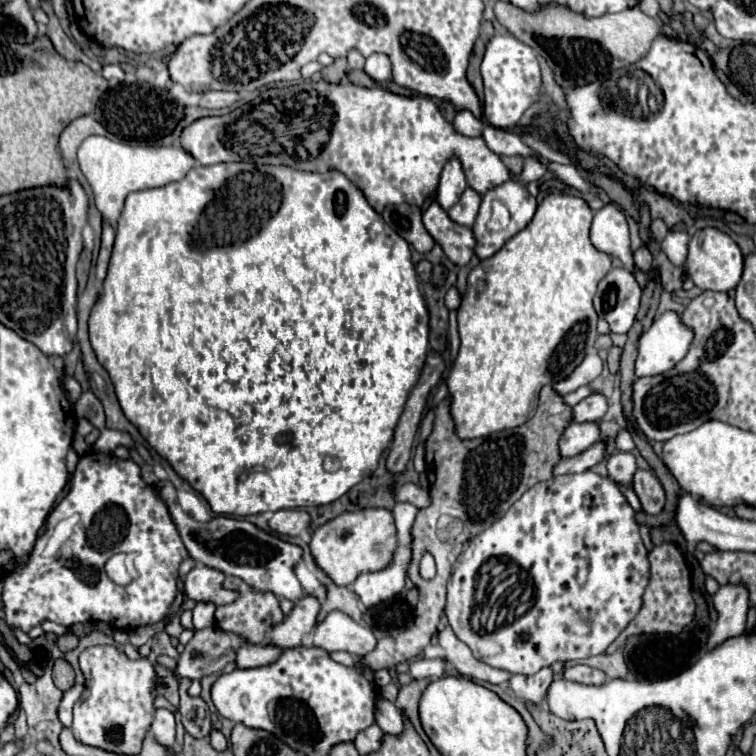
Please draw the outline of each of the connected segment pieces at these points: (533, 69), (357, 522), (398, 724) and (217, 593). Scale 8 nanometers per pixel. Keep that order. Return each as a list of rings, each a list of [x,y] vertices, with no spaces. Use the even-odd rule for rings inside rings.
[[[496,34],[488,42],[484,60],[482,60],[482,78],[484,78],[484,118],[496,128],[514,128],[522,114],[538,100],[540,94],[540,68],[534,50],[512,34]]]
[[[366,508],[360,512],[344,512],[334,520],[318,526],[312,534],[310,552],[320,570],[338,586],[352,584],[364,572],[378,572],[392,564],[398,546],[394,518],[384,508]]]
[[[378,696],[376,700],[376,724],[390,736],[398,736],[404,732],[404,716],[392,702],[382,696]]]
[[[194,566],[186,576],[186,596],[194,602],[214,602],[214,604],[230,604],[236,600],[234,590],[226,590],[222,586],[224,574],[208,568],[208,566]]]

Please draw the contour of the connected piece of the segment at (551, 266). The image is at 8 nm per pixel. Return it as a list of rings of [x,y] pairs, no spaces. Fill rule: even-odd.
[[[550,194],[540,202],[536,216],[522,232],[470,272],[468,288],[458,308],[460,350],[446,378],[450,416],[458,438],[486,438],[494,432],[526,424],[538,408],[540,390],[568,378],[584,360],[588,344],[594,344],[598,316],[592,298],[598,282],[610,272],[612,260],[608,254],[598,252],[590,242],[588,230],[592,216],[594,212],[584,200]],[[480,280],[486,282],[484,290],[476,288]]]

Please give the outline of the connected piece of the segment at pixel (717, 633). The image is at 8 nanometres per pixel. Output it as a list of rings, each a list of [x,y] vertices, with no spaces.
[[[732,584],[720,588],[714,594],[714,608],[718,612],[718,622],[708,640],[710,648],[746,630],[748,606],[750,606],[750,594],[746,584]]]

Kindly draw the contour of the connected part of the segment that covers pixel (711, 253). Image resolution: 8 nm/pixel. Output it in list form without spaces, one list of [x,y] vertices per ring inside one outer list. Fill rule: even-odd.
[[[704,228],[698,230],[690,244],[688,244],[688,274],[690,280],[700,288],[700,290],[716,290],[716,292],[730,292],[738,286],[744,270],[744,254],[738,248],[738,244],[724,232],[714,230],[714,228]]]

